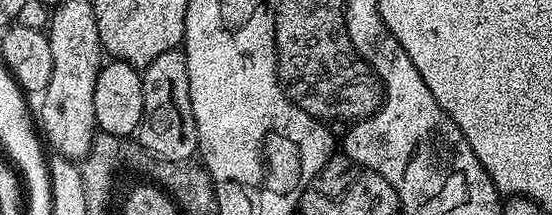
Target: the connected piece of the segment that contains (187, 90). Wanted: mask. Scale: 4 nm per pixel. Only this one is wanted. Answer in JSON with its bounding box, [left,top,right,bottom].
[136,48,198,161]

